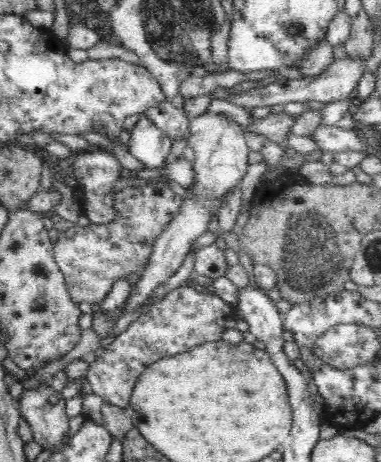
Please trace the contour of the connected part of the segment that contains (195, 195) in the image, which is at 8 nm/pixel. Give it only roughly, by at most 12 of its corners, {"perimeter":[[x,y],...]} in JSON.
{"perimeter":[[231,115],[191,118],[195,182],[154,241],[120,315],[93,312],[110,340],[118,318],[178,271],[210,215],[246,175],[245,128]]}

